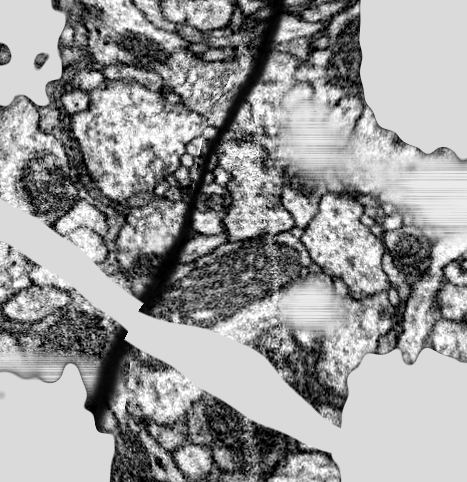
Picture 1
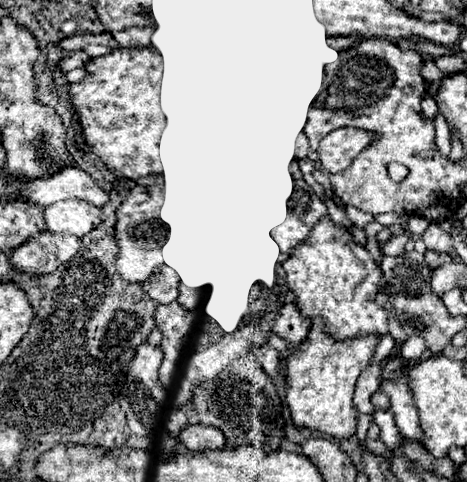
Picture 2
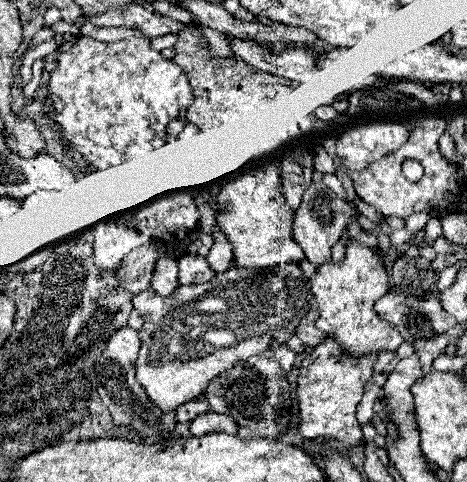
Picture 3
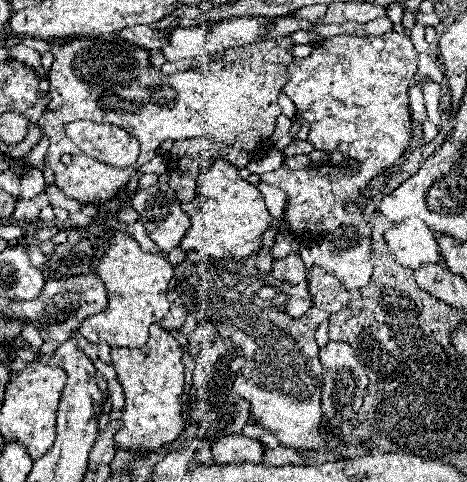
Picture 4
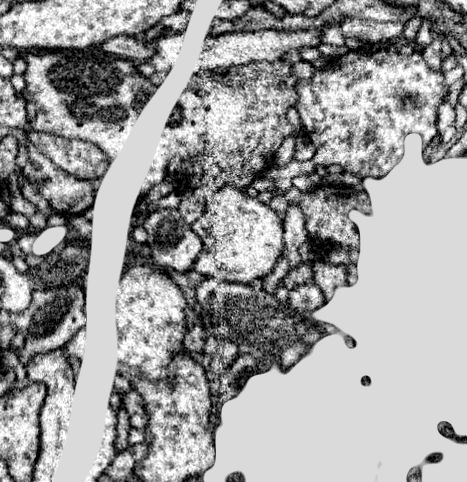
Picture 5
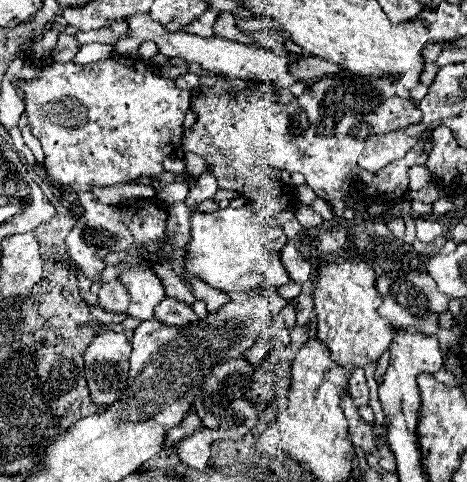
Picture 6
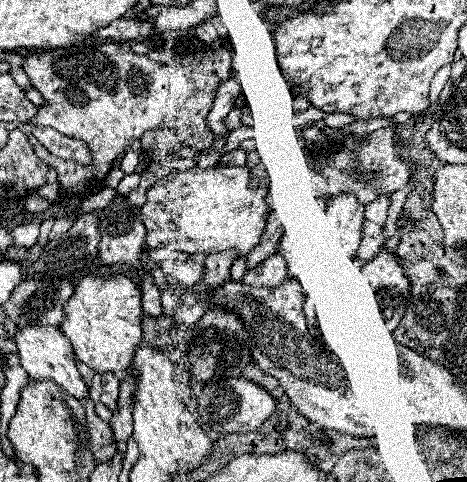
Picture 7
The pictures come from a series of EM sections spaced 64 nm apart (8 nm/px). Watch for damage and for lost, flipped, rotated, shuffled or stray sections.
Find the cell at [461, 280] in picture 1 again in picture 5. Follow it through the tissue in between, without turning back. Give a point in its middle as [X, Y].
[0, 285]

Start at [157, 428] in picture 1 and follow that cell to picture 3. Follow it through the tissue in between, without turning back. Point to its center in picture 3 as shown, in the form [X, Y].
[189, 412]

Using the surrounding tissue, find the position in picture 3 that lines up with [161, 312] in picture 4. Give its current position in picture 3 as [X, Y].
[320, 330]

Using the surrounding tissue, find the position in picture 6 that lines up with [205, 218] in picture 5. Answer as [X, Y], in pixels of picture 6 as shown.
[273, 228]

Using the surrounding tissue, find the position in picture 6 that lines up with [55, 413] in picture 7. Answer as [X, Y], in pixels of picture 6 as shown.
[426, 415]

